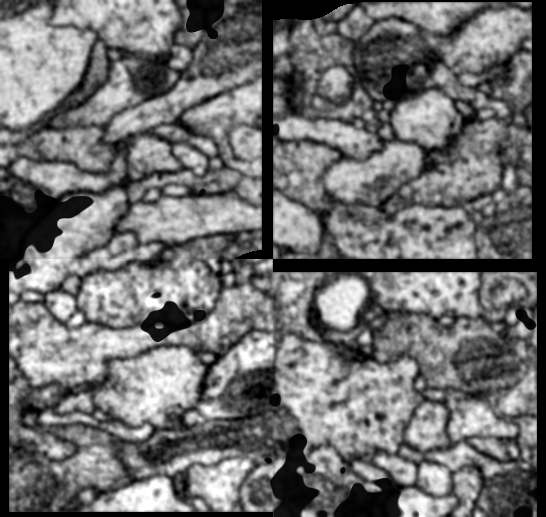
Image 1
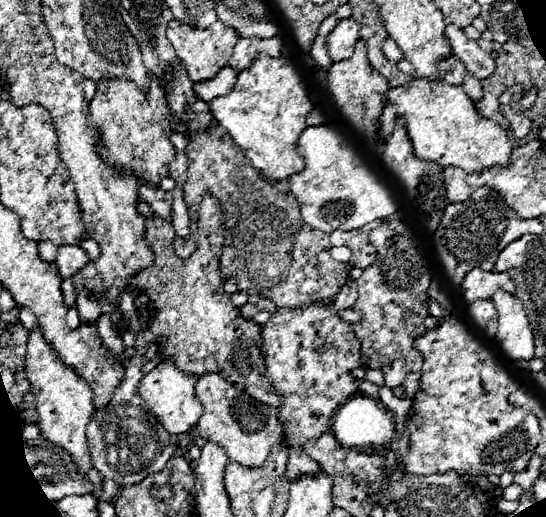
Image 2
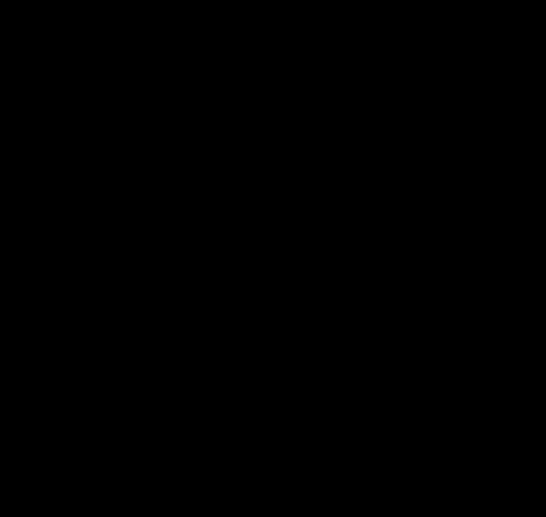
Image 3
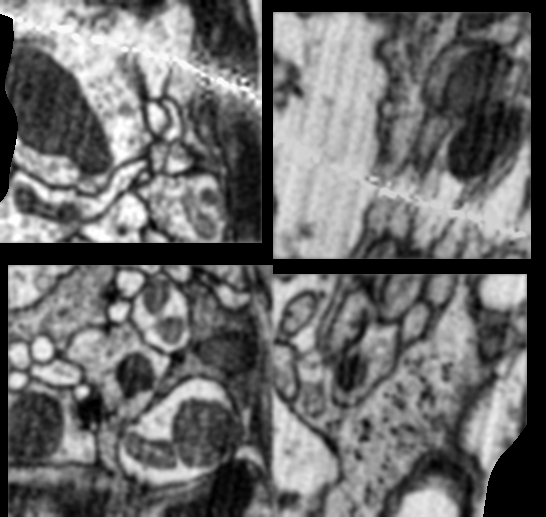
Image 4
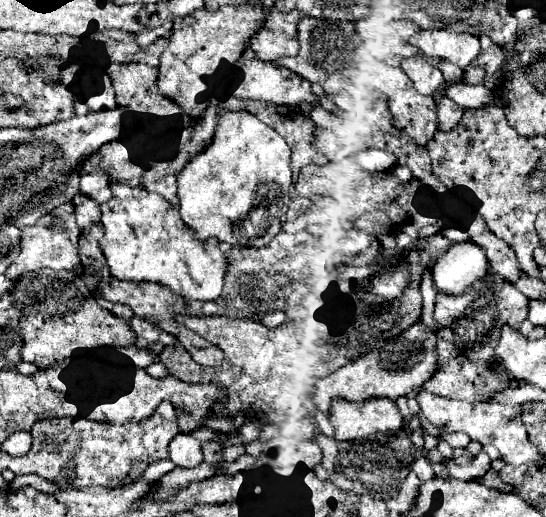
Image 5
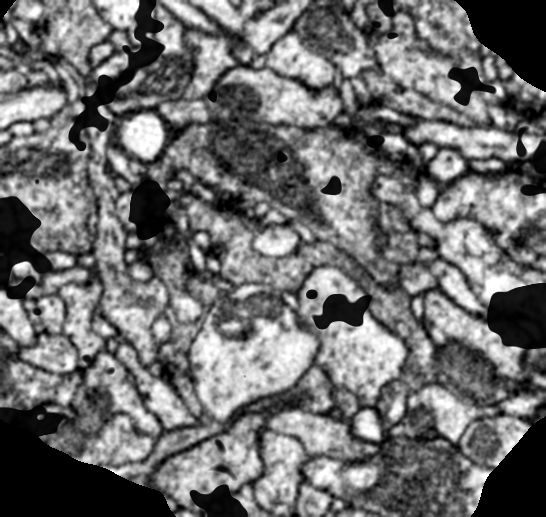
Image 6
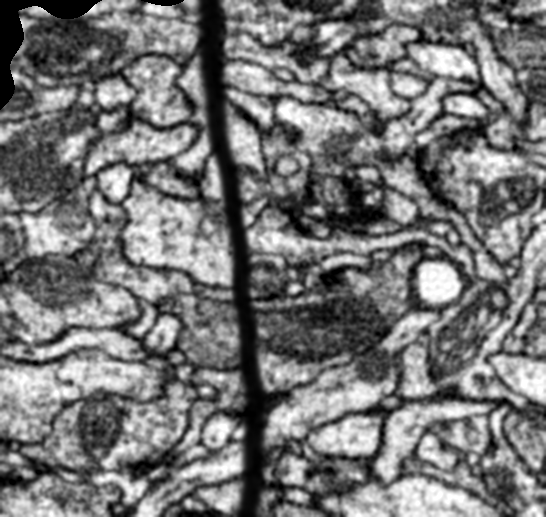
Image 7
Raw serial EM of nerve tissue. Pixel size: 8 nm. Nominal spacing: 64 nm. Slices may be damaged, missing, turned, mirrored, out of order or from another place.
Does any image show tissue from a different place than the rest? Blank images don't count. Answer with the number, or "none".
4

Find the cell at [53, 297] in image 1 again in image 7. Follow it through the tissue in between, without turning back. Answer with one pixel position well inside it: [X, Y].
[217, 434]

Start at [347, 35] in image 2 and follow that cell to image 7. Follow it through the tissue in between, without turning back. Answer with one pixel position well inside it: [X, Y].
[112, 92]

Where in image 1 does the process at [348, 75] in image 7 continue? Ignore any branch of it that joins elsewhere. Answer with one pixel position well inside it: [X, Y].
[426, 431]

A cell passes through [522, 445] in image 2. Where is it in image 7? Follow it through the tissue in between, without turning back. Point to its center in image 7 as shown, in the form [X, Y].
[499, 191]

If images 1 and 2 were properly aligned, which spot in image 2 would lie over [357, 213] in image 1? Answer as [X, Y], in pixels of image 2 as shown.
[284, 432]

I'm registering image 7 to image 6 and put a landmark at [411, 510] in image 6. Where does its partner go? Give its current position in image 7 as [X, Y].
[25, 138]

